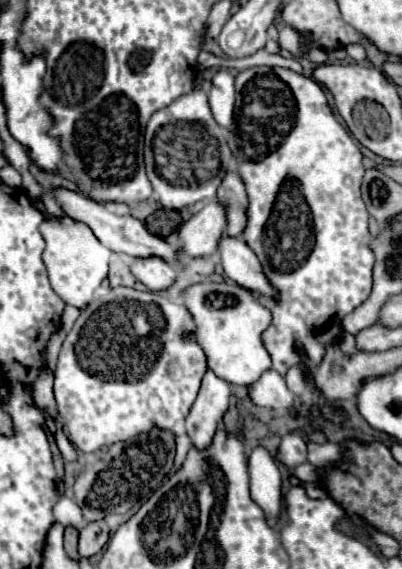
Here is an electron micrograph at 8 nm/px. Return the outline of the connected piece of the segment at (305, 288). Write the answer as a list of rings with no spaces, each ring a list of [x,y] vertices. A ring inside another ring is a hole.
[[[253,66],[253,68],[247,68],[247,70],[243,70],[243,72],[239,72],[235,76],[235,88],[237,88],[235,134],[239,136],[241,142],[229,142],[229,148],[231,148],[231,152],[233,152],[235,160],[237,160],[239,174],[243,178],[243,182],[245,182],[247,196],[249,196],[249,220],[247,220],[247,226],[245,226],[245,232],[243,232],[243,240],[251,246],[251,250],[261,260],[265,276],[269,278],[269,282],[279,290],[279,302],[281,304],[273,304],[273,300],[265,300],[265,296],[261,296],[259,300],[261,300],[261,304],[265,304],[273,312],[273,322],[271,322],[269,330],[265,332],[263,340],[265,340],[267,352],[271,354],[273,368],[281,376],[285,376],[291,366],[301,362],[301,360],[297,360],[297,352],[293,352],[293,336],[297,336],[297,340],[301,340],[301,344],[305,344],[305,350],[309,352],[309,358],[319,358],[319,362],[321,362],[321,352],[325,352],[325,344],[331,338],[333,340],[339,338],[339,334],[341,334],[341,326],[339,326],[341,318],[345,314],[349,314],[353,308],[357,308],[359,304],[363,304],[369,298],[369,294],[371,294],[371,282],[373,282],[371,270],[373,270],[373,264],[375,264],[375,254],[369,248],[369,244],[371,244],[371,234],[369,234],[369,228],[367,228],[369,214],[367,214],[365,202],[361,198],[361,180],[363,180],[363,174],[365,174],[363,156],[361,156],[359,148],[353,144],[353,140],[349,138],[349,134],[345,132],[345,128],[333,116],[333,110],[329,108],[329,102],[327,102],[327,96],[323,92],[323,88],[313,78],[307,78],[307,76],[297,74],[293,70],[287,70],[287,68]],[[311,220],[313,220],[313,234],[315,234],[313,250],[311,250]]]

